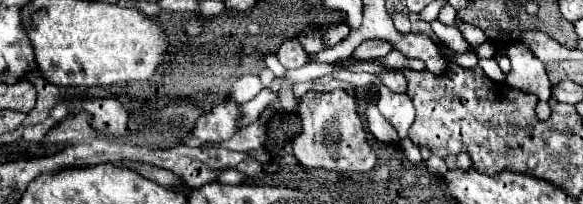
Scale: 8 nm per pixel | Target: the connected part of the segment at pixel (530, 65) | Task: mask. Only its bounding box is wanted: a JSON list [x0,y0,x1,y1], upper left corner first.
[504,44,551,120]

